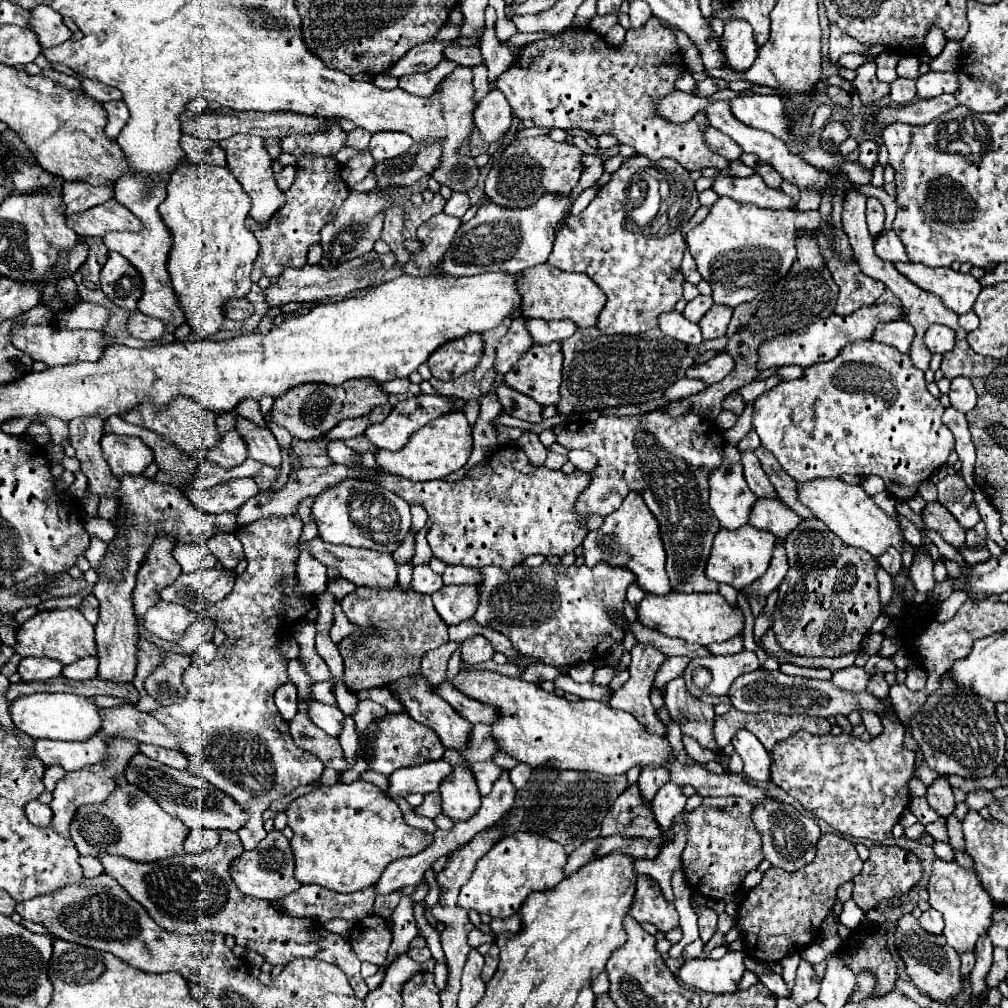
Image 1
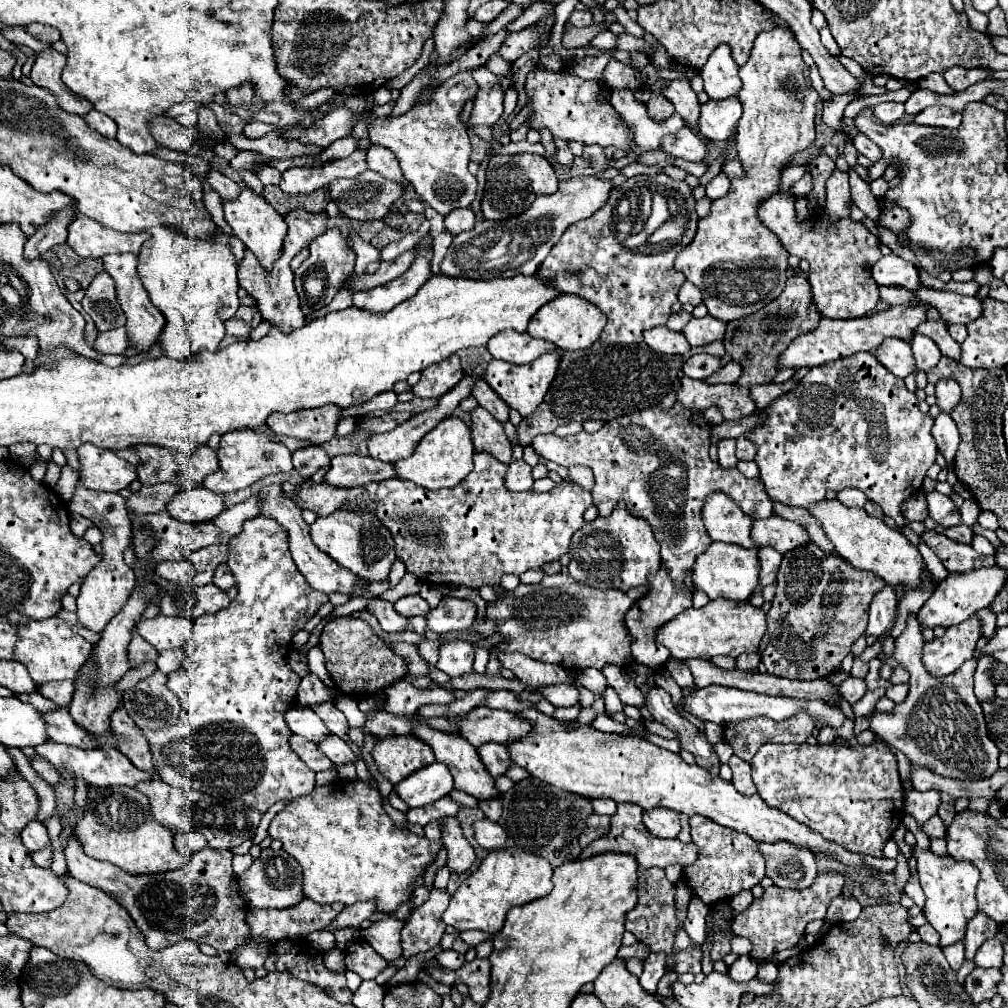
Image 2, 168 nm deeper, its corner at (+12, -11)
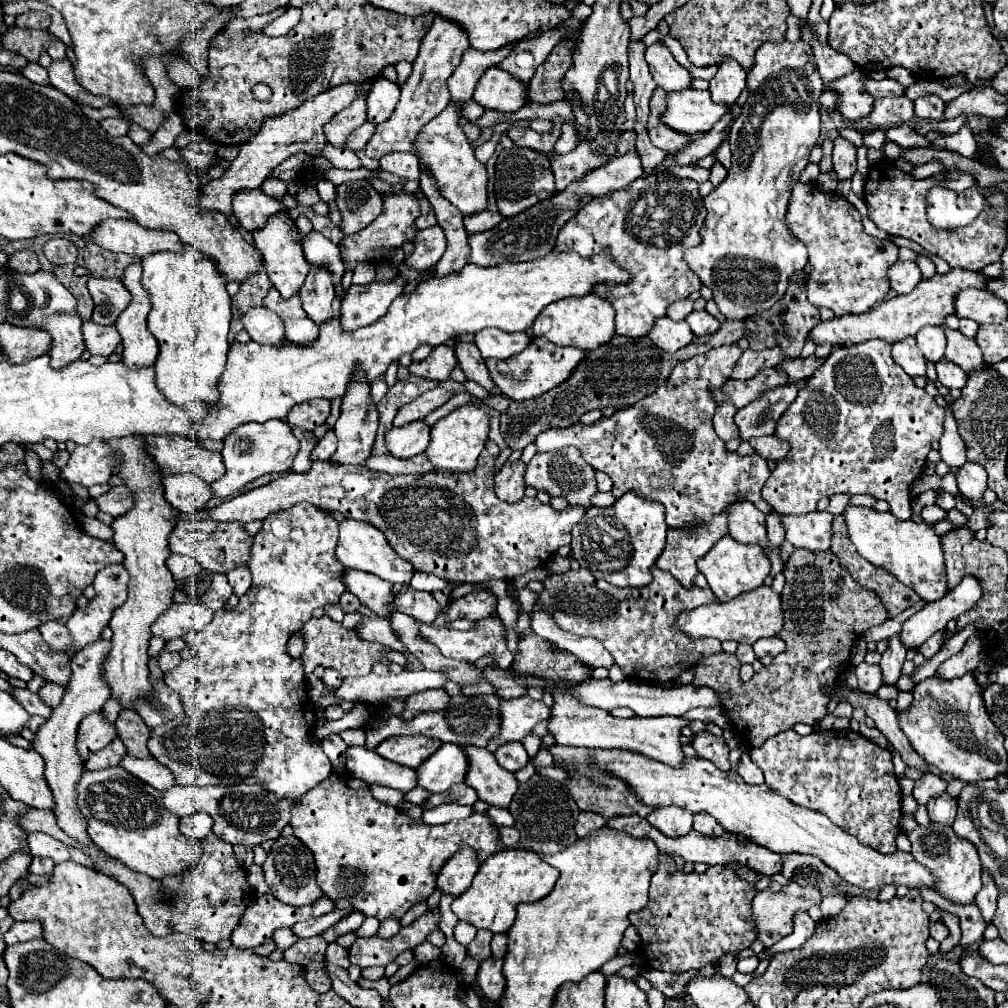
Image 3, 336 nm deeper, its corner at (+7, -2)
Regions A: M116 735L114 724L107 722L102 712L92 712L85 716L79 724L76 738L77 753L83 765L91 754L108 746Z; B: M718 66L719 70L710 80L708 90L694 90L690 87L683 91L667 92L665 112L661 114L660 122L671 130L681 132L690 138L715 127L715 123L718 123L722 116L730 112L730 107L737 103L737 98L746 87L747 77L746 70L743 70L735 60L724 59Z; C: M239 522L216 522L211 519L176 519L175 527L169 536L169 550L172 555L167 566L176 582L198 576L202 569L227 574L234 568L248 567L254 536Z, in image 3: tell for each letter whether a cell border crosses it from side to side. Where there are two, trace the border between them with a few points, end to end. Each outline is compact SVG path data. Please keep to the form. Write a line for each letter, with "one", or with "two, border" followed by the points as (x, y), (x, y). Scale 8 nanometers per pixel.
A: one
B: two, border (709, 89), (710, 99), (714, 103), (722, 103), (729, 107)
C: two, border (172, 554), (178, 553), (190, 556), (202, 568)

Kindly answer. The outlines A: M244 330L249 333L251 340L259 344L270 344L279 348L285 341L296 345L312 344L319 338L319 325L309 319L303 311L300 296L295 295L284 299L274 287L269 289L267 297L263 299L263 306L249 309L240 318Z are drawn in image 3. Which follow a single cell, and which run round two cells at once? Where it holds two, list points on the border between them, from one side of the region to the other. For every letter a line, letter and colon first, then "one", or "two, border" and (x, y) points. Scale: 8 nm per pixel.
A: two, border (262, 306), (270, 309), (282, 322), (287, 340)

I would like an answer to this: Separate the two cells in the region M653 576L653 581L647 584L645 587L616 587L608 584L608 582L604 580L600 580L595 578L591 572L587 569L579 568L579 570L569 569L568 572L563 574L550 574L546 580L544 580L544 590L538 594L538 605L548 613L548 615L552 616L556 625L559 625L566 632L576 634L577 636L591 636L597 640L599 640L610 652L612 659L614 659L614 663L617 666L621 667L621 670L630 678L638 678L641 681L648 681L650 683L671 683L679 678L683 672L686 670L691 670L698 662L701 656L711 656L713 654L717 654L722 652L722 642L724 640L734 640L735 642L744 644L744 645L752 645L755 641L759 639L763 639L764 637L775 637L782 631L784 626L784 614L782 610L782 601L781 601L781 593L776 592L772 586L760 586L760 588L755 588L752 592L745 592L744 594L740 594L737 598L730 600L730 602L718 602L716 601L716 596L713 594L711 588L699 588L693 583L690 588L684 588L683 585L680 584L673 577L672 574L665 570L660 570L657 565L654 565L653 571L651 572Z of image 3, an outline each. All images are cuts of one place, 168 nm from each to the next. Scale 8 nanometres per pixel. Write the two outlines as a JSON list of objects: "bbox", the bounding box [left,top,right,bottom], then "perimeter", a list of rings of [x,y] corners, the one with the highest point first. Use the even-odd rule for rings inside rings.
[{"bbox":[538,565,722,683],"perimeter":[[[654,565],[651,572],[653,581],[645,587],[616,587],[604,580],[595,578],[587,569],[569,569],[563,574],[550,574],[544,580],[544,590],[538,594],[538,605],[552,616],[556,625],[559,625],[566,632],[577,636],[591,636],[599,640],[610,652],[614,663],[621,667],[621,670],[630,678],[638,678],[641,681],[650,683],[671,683],[679,678],[686,670],[691,670],[701,656],[711,656],[722,652],[722,642],[714,638],[690,639],[676,628],[676,620],[682,612],[688,612],[711,604],[716,601],[716,596],[711,588],[699,588],[693,583],[690,588],[684,588],[665,570],[660,570]]]},{"bbox":[676,586,784,645],"perimeter":[[[760,586],[752,592],[740,594],[730,602],[715,601],[711,604],[699,606],[692,611],[682,612],[676,620],[676,628],[690,639],[714,638],[723,642],[735,642],[752,645],[764,637],[775,637],[784,626],[781,593],[776,592],[772,586]]]}]

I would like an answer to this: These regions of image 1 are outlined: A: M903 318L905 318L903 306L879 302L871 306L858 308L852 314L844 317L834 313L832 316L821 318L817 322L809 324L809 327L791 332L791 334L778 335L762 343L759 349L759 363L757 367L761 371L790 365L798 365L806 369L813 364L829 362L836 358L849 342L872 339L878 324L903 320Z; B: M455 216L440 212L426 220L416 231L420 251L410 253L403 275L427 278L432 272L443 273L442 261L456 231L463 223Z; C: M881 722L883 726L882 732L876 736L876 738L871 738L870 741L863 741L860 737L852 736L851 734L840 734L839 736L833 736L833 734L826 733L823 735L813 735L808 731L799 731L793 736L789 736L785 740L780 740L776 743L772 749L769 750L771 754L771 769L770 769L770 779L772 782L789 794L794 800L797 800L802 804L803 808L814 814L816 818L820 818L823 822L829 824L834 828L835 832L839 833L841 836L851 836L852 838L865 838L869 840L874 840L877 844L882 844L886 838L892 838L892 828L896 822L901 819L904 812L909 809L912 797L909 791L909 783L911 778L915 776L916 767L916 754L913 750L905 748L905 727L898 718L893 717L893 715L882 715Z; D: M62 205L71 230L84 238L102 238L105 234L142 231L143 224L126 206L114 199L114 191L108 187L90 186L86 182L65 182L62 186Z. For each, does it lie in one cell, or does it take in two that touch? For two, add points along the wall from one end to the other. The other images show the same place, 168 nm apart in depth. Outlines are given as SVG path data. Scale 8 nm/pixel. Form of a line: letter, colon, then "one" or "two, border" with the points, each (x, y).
A: one
B: one
C: one
D: two, border (113, 197), (81, 212), (65, 215)

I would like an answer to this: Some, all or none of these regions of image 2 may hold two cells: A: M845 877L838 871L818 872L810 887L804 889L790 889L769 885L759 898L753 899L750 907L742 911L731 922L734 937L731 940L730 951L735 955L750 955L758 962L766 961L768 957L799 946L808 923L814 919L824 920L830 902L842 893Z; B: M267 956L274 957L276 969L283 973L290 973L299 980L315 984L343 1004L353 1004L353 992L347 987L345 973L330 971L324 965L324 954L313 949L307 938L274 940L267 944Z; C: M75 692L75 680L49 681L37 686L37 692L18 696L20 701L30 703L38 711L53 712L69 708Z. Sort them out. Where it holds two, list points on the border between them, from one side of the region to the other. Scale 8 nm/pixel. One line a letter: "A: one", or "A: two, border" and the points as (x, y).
A: two, border (735, 935), (744, 936), (749, 940), (751, 944), (749, 954)
B: one
C: two, border (36, 692), (51, 699), (60, 707)

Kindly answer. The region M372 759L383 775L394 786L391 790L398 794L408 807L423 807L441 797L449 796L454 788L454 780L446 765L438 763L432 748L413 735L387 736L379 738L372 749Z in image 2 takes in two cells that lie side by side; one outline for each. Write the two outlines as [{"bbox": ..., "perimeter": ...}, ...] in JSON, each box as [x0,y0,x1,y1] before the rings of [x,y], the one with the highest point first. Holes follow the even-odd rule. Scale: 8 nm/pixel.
[{"bbox":[371,735,435,785],"perimeter":[[[413,735],[379,738],[371,754],[378,773],[391,785],[400,783],[414,771],[435,761],[432,748]]]},{"bbox":[391,760,454,808],"perimeter":[[[435,760],[393,786],[391,791],[398,794],[408,807],[415,808],[449,796],[454,788],[454,780],[446,765]]]}]

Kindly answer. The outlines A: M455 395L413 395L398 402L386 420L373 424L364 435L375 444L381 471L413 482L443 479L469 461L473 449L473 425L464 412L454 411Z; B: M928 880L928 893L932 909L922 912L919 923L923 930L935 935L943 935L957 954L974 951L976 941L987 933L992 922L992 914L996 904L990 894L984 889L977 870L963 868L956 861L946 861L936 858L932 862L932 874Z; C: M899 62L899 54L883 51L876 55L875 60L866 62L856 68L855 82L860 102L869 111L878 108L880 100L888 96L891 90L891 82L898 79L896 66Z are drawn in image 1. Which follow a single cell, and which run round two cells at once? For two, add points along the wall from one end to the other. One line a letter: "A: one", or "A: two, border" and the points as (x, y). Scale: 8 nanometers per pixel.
A: two, border (453, 411), (426, 423), (400, 449), (396, 451), (384, 448), (377, 449)
B: two, border (932, 909), (936, 909), (941, 913), (944, 922), (943, 934)
C: two, border (874, 61), (876, 76), (880, 80), (890, 83)

